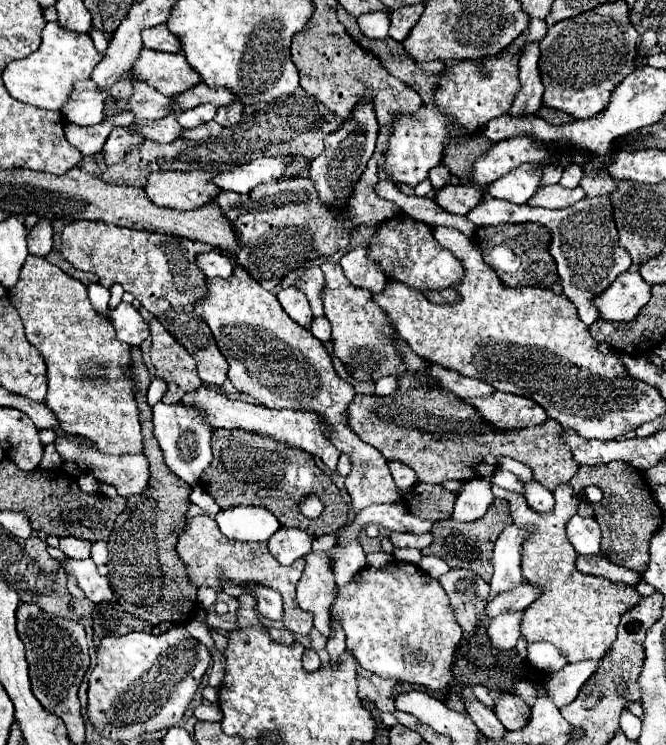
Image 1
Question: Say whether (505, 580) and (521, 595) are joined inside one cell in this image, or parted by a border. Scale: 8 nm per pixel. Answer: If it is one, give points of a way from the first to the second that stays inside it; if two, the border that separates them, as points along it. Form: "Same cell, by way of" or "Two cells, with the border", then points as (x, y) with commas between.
Two cells, with the border (491, 597), (494, 597), (496, 594), (506, 593), (510, 590), (513, 590), (516, 586), (519, 586), (523, 582), (523, 579)

